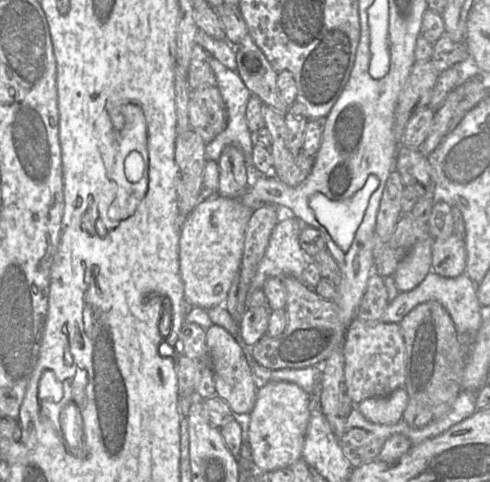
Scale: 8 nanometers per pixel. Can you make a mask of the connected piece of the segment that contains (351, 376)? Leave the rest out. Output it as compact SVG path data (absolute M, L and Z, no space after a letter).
M354 318L346 330L343 356L345 393L353 404L359 404L368 398L388 396L405 386L405 343L401 327L397 323Z

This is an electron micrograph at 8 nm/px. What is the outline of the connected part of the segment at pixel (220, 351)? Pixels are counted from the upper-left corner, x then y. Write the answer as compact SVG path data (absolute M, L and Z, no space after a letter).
M213 324L206 329L206 344L214 375L216 395L229 405L235 415L250 414L255 405L260 382L255 379L237 339L223 327Z

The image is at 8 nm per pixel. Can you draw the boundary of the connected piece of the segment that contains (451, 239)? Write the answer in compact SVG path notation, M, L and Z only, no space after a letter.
M456 234L437 239L432 245L432 271L440 276L454 278L465 273L467 260L465 241Z

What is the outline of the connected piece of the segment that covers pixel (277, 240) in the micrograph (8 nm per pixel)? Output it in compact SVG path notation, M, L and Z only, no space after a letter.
M279 208L279 222L273 229L264 257L250 283L248 294L262 289L269 277L284 278L291 276L301 279L310 260L299 244L299 234L308 226L296 218L292 212Z

